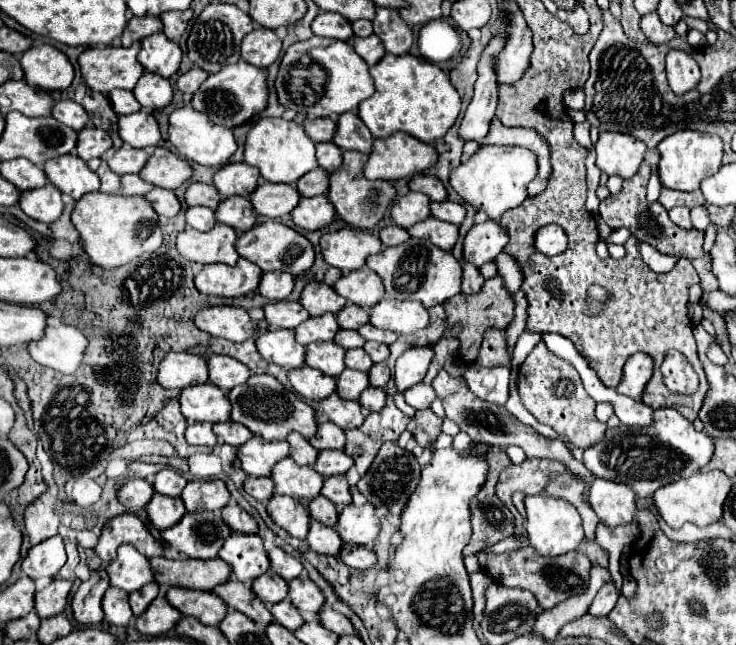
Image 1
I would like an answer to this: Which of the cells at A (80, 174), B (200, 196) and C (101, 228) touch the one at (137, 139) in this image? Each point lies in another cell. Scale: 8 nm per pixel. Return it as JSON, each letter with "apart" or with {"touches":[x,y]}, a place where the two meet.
{"A":"apart","B":"apart","C":"apart"}

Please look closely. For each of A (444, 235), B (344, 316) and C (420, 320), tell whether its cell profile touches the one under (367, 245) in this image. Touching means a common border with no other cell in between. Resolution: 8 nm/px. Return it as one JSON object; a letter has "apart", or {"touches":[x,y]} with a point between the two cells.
{"A":"apart","B":"apart","C":"apart"}

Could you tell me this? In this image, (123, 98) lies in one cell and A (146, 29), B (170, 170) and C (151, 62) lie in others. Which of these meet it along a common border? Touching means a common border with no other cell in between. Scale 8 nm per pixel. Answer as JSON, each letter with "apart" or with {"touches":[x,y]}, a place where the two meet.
{"A":"apart","B":"apart","C":"apart"}

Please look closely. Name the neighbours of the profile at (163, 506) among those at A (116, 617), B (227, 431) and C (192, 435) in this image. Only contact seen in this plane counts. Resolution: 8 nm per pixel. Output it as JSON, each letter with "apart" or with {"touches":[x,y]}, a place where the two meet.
{"A":"apart","B":"apart","C":"apart"}

